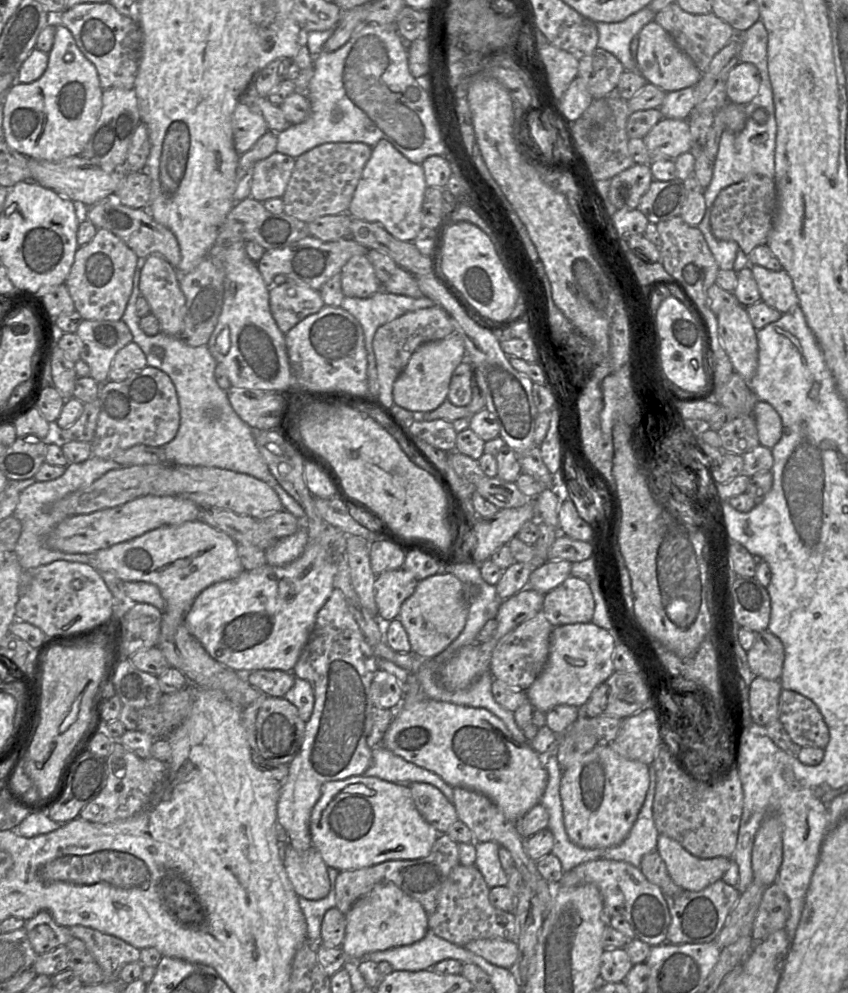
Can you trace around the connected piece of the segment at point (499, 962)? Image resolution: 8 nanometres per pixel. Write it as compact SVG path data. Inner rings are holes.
M475 940L467 943L465 948L489 963L506 969L510 969L517 962L519 956L517 944L509 940Z

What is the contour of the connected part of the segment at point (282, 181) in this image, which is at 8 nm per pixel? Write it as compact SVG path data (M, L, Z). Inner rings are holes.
M274 152L257 162L251 181L250 197L260 202L271 198L282 198L291 177L295 159L289 155Z

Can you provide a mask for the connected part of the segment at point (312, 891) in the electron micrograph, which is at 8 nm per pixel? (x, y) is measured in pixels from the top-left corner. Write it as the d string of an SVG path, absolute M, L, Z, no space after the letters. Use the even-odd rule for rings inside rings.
M287 844L283 848L283 864L299 897L320 900L328 895L328 866L313 846L299 851Z

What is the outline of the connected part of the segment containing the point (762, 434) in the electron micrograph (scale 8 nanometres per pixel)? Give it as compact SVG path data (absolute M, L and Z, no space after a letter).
M759 400L752 410L759 443L773 448L782 436L782 421L777 411L767 402Z

